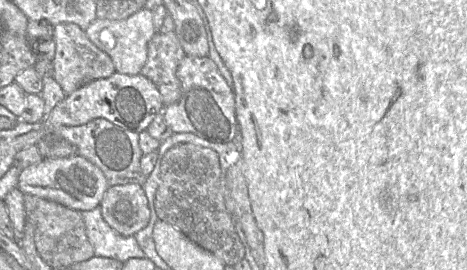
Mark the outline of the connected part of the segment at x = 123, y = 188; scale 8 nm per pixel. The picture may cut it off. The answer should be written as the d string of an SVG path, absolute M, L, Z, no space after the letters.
M139 184L109 186L100 208L106 223L123 236L134 236L150 220L147 196Z

